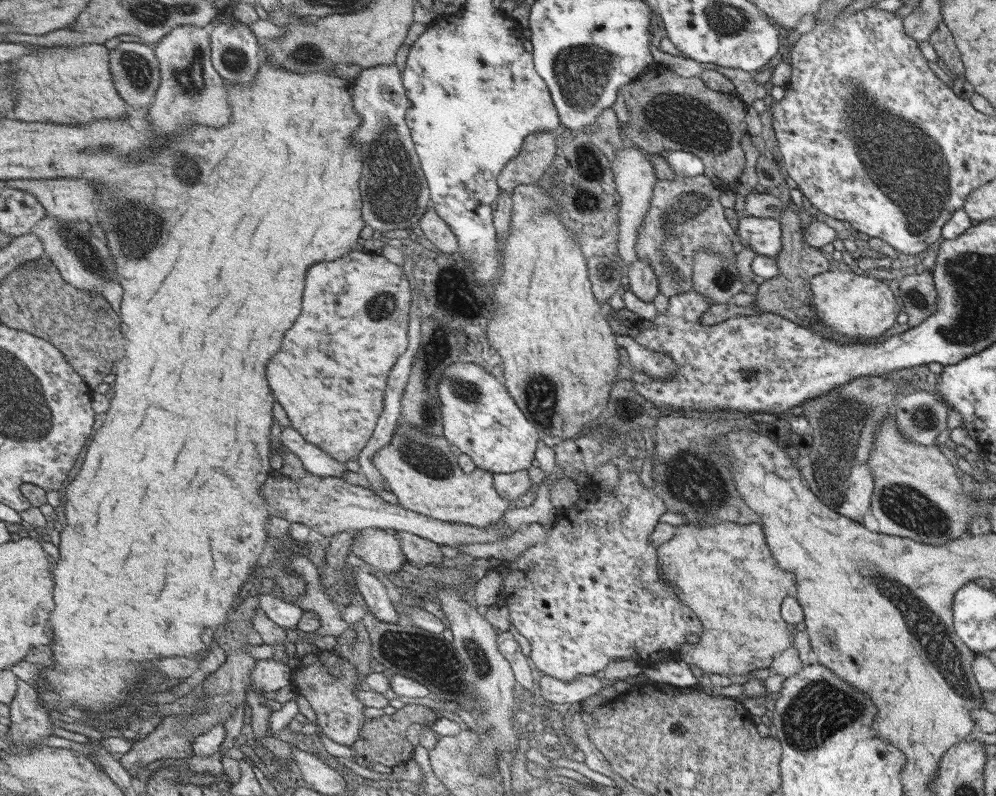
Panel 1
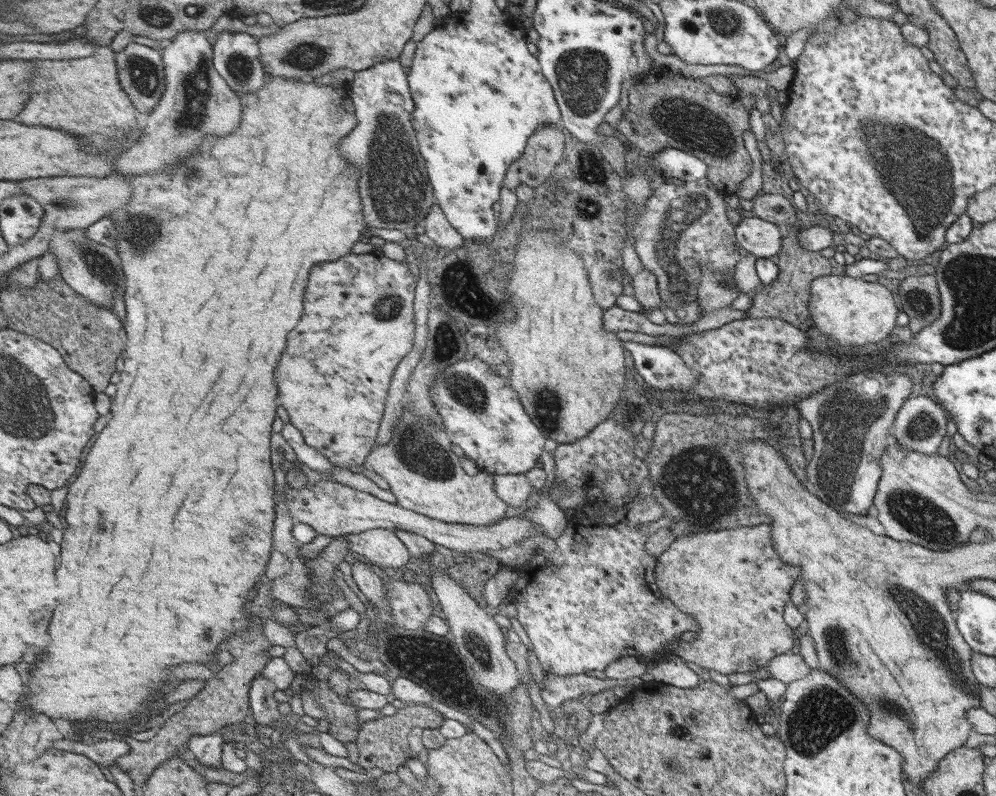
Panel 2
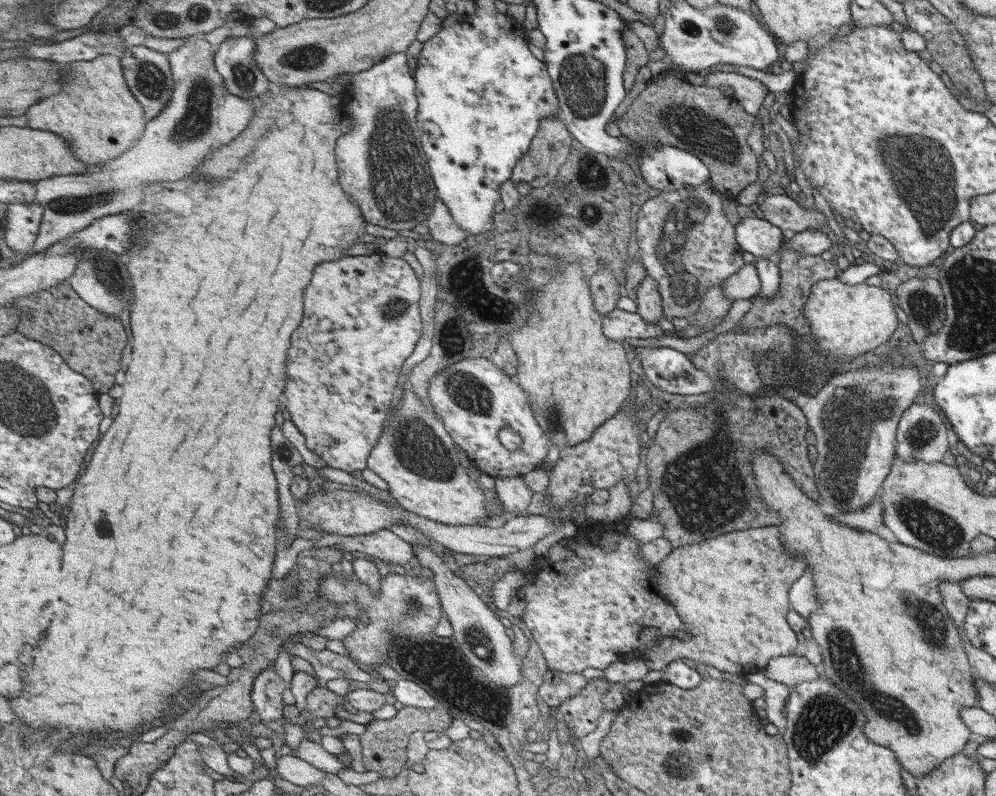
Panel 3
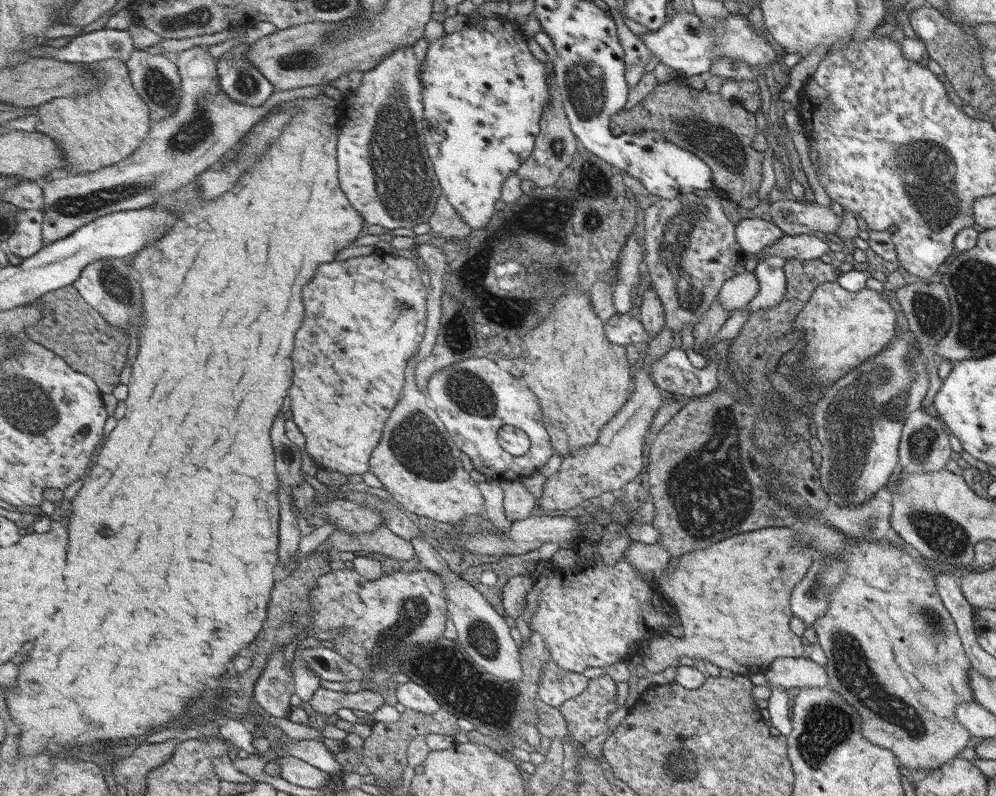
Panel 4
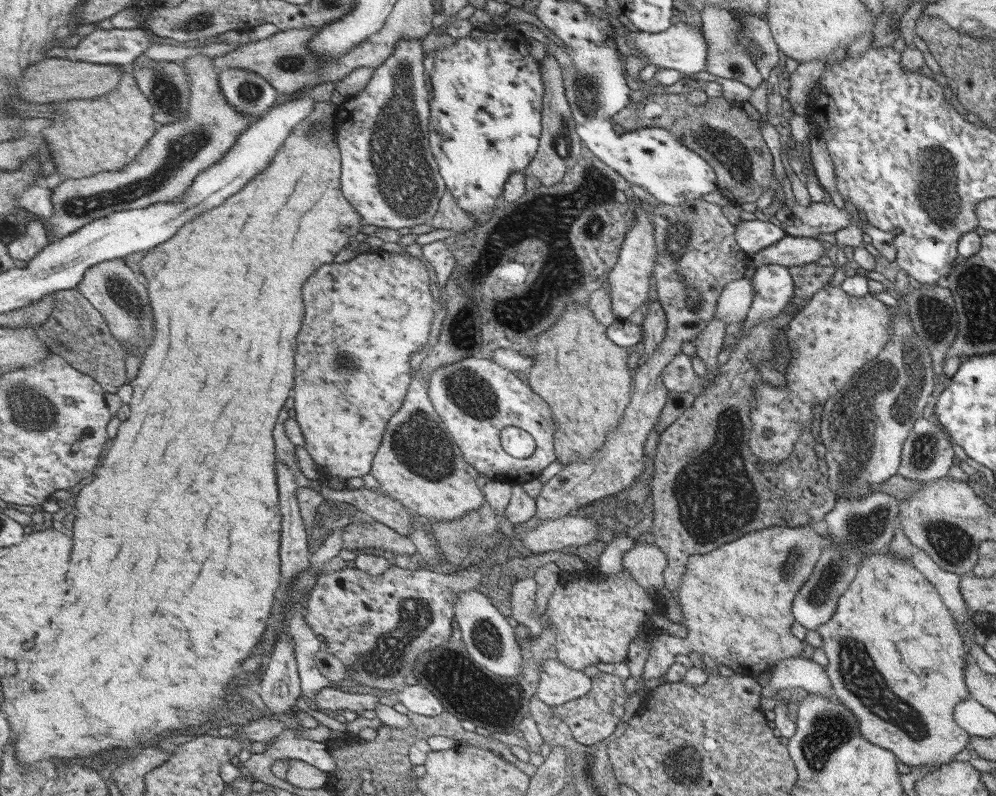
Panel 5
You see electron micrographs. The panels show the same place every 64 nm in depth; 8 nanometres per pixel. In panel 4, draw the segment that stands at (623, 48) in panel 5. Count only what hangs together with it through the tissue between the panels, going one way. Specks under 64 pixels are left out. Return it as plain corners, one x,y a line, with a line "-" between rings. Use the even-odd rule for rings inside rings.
670,9
669,14
669,20
661,28
640,36
640,41
650,52
650,56
657,58
659,63
675,69
680,75
690,77
707,72
715,59
723,57
742,60
754,68
759,65
769,68
769,64
777,60
773,48
761,36
753,34
750,22
740,13
730,13
718,20
714,26
705,24
705,20
697,13
676,12

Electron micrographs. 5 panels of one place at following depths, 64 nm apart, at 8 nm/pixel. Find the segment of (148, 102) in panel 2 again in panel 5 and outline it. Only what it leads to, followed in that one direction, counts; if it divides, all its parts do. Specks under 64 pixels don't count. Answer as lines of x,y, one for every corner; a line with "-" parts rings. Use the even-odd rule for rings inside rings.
141,55
132,66
141,90
154,103
154,119
158,124
179,122
188,116
192,90
183,64
176,61
155,61
149,56

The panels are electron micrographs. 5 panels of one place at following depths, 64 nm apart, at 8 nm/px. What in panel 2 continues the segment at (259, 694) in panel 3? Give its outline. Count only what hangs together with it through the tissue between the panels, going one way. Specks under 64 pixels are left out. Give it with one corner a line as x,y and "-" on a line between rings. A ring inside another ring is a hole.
260,676
252,683
249,706
251,706
255,724
269,726
282,718
279,712
279,702
275,698
277,690
279,688
275,682

